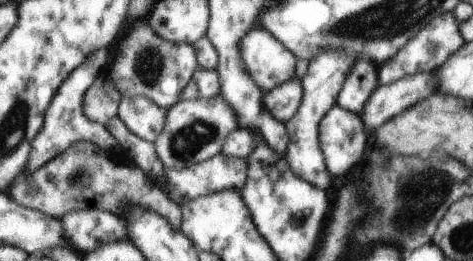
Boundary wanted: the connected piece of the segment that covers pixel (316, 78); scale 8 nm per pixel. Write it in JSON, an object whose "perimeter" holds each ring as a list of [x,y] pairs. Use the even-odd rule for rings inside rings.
{"perimeter":[[[325,50],[310,61],[308,73],[302,78],[304,95],[301,106],[298,113],[285,123],[290,136],[287,153],[284,155],[288,165],[298,177],[324,191],[332,187],[332,175],[328,171],[327,159],[319,140],[319,125],[335,105],[340,88],[343,87],[343,81],[348,71],[354,67],[356,58],[365,57],[359,54],[346,54],[339,50]]]}

